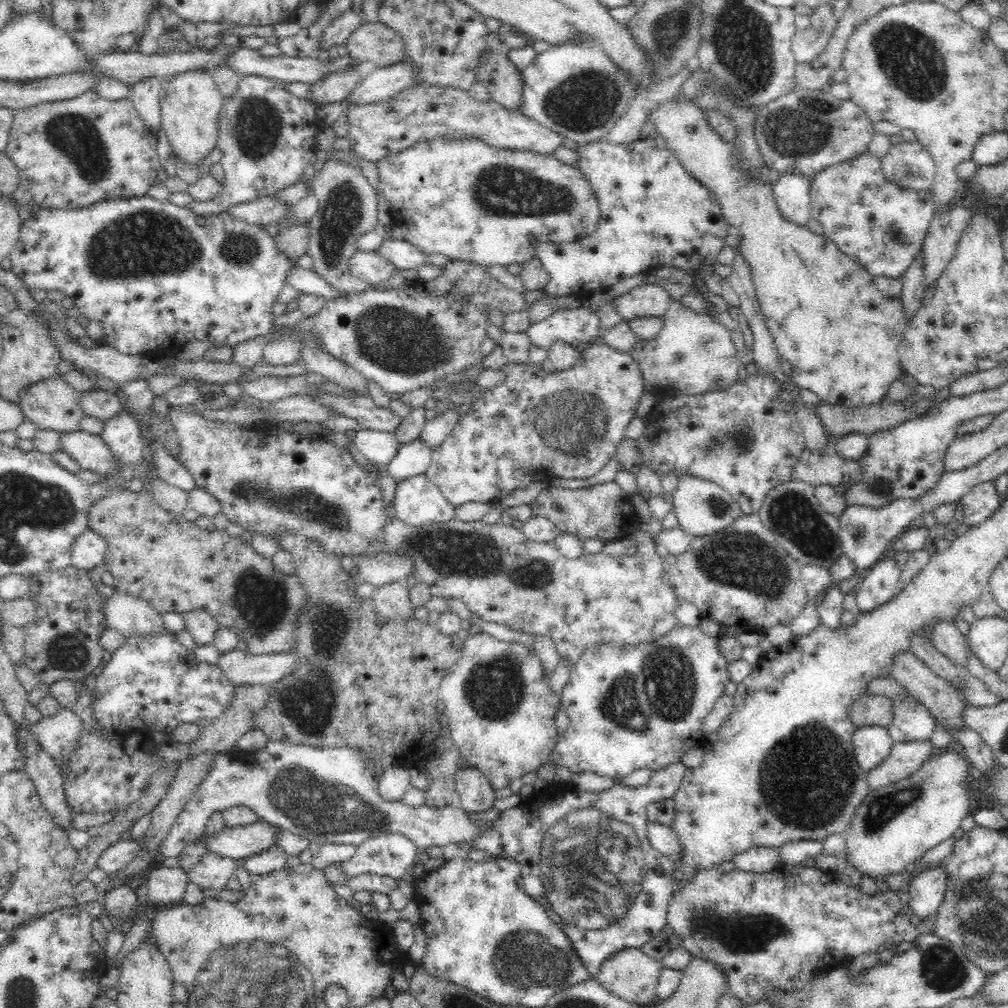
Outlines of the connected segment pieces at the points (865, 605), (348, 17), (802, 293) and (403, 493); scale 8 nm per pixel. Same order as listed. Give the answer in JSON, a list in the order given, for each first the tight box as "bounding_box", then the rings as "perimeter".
[{"bounding_box":[854,555,901,612],"perimeter":[[[887,555],[866,570],[854,592],[860,612],[872,612],[898,593],[901,569],[896,560]]]},{"bounding_box":[320,7,364,49],"perimeter":[[[350,7],[346,12],[339,14],[336,18],[328,21],[328,26],[322,34],[322,40],[320,40],[320,48],[326,49],[335,44],[344,45],[347,41],[348,35],[352,34],[356,28],[361,24],[364,24],[363,11],[356,9],[356,7]]]},{"bounding_box":[650,98,907,408],"perimeter":[[[674,98],[655,111],[650,122],[655,123],[654,128],[664,137],[667,148],[686,171],[720,199],[730,230],[743,236],[738,248],[750,265],[768,332],[781,357],[790,364],[792,383],[799,389],[813,392],[820,403],[832,406],[862,408],[882,401],[888,386],[902,372],[899,346],[907,323],[902,297],[894,298],[880,292],[874,286],[869,270],[843,254],[826,236],[784,220],[773,197],[773,184],[764,185],[752,172],[744,175],[738,171],[732,157],[732,145],[710,131],[706,115],[694,107],[692,101],[676,103]]]},{"bounding_box":[394,473,454,526],"perimeter":[[[420,473],[404,480],[396,482],[394,508],[396,516],[404,523],[414,526],[432,524],[432,522],[444,522],[453,518],[454,506],[450,504],[441,490],[431,482],[426,473]]]}]

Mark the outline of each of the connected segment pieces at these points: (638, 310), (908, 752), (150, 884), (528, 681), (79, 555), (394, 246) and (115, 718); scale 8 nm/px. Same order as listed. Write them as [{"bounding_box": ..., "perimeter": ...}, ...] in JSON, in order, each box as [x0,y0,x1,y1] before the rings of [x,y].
[{"bounding_box":[614,282,672,322],"perimeter":[[[647,282],[614,298],[614,305],[618,307],[626,322],[636,317],[662,317],[672,302],[672,295],[667,289],[656,283]]]},{"bounding_box":[865,740,934,790],"perimeter":[[[929,740],[893,742],[890,754],[875,769],[867,771],[865,777],[870,790],[878,790],[909,777],[924,759],[934,753],[934,748]]]},{"bounding_box":[144,867,189,907],"perimeter":[[[179,867],[154,868],[146,876],[144,889],[154,907],[181,902],[189,878]]]},{"bounding_box":[439,632,562,790],"perimeter":[[[482,632],[466,638],[462,658],[441,680],[439,699],[446,706],[448,718],[448,730],[445,732],[466,762],[490,779],[494,790],[510,785],[512,780],[528,772],[537,771],[543,764],[551,763],[550,756],[559,738],[555,721],[556,713],[562,708],[562,692],[550,687],[550,678],[551,674],[544,669],[538,654],[524,643],[500,641]]]},{"bounding_box":[71,529,107,570],"perimeter":[[[86,529],[72,544],[71,565],[76,569],[92,570],[95,566],[102,566],[106,553],[107,544],[104,538],[93,530]]]},{"bounding_box":[376,240,431,270],"perimeter":[[[384,240],[382,247],[376,251],[398,270],[415,270],[431,261],[431,255],[406,240]]]},{"bounding_box":[59,632,235,814],"perimeter":[[[166,632],[162,635],[153,635],[152,637],[145,638],[130,638],[126,641],[123,648],[116,650],[116,653],[112,653],[112,659],[106,664],[102,674],[97,676],[95,688],[91,692],[91,707],[93,710],[94,723],[96,726],[82,725],[82,734],[78,737],[76,746],[71,750],[71,755],[59,764],[60,774],[63,778],[63,789],[64,789],[64,800],[66,804],[69,804],[71,812],[73,814],[116,814],[124,813],[130,804],[136,804],[140,802],[144,790],[150,786],[150,778],[160,772],[160,768],[164,768],[164,764],[169,760],[164,757],[157,756],[157,749],[165,743],[167,736],[171,736],[174,730],[183,723],[196,722],[199,719],[214,720],[217,716],[230,704],[232,700],[235,686],[230,682],[230,679],[224,675],[224,672],[219,668],[218,665],[208,665],[208,663],[199,662],[194,655],[194,652],[187,652],[181,644],[176,640],[176,637]]]}]

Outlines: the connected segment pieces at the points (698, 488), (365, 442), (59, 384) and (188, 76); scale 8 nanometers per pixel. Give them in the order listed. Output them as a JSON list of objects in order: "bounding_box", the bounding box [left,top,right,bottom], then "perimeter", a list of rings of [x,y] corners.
[{"bounding_box":[673,476,743,537],"perimeter":[[[684,476],[678,480],[677,489],[673,493],[673,506],[679,526],[695,537],[720,532],[743,515],[741,506],[730,493],[713,482],[693,476]]]},{"bounding_box":[353,427,401,466],"perimeter":[[[364,427],[356,431],[353,444],[362,456],[378,466],[387,465],[396,456],[401,445],[395,434]]]},{"bounding_box":[18,376,85,433],"perimeter":[[[57,376],[35,383],[24,388],[24,392],[20,392],[20,398],[18,398],[18,405],[24,413],[25,420],[34,422],[42,430],[56,430],[63,433],[78,430],[78,421],[85,415],[77,403],[82,392],[72,388]]]},{"bounding_box":[161,69,225,164],"perimeter":[[[190,69],[164,80],[166,92],[161,103],[161,126],[166,130],[175,159],[198,164],[215,148],[218,142],[216,120],[220,116],[225,96],[220,92],[214,77],[204,69]]]}]

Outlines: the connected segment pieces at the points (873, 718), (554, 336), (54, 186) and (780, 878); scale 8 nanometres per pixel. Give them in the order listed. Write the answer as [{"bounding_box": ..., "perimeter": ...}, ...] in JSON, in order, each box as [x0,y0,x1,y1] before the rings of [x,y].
[{"bounding_box":[848,693,895,728],"perimeter":[[[872,693],[856,698],[848,713],[857,728],[866,725],[888,728],[895,718],[892,699]]]},{"bounding_box":[527,306,600,348],"perimeter":[[[581,306],[575,309],[562,309],[540,322],[532,323],[527,330],[531,343],[549,348],[556,342],[574,344],[593,343],[599,338],[600,317],[596,310]]]},{"bounding_box":[3,89,162,210],"perimeter":[[[88,89],[85,93],[79,94],[74,98],[57,100],[56,102],[44,102],[14,112],[8,145],[3,154],[12,163],[16,164],[18,175],[20,175],[19,185],[32,194],[34,205],[42,208],[57,208],[62,210],[79,209],[104,199],[138,198],[144,196],[150,186],[159,183],[158,171],[162,168],[157,152],[157,134],[144,125],[143,119],[135,110],[135,105],[131,98],[121,98],[116,101],[104,99],[97,94],[96,89]]]},{"bounding_box":[667,864,935,1005],"perimeter":[[[805,864],[787,865],[784,870],[774,870],[768,873],[745,872],[744,870],[736,869],[730,874],[722,874],[721,870],[713,869],[696,875],[694,880],[686,882],[684,886],[679,887],[678,891],[673,891],[669,900],[669,908],[667,914],[667,922],[672,930],[680,935],[680,944],[692,953],[695,957],[714,961],[716,966],[720,967],[726,973],[726,981],[728,981],[728,990],[732,991],[736,997],[740,998],[745,1005],[756,1004],[758,1001],[763,1001],[768,998],[768,994],[780,992],[780,990],[800,990],[806,986],[812,978],[812,974],[816,974],[820,968],[838,963],[843,957],[855,959],[857,956],[864,954],[879,954],[884,950],[895,951],[898,944],[902,942],[913,941],[920,933],[928,933],[933,927],[935,915],[922,920],[920,926],[915,926],[910,921],[910,917],[904,912],[900,897],[895,891],[886,889],[885,891],[875,891],[868,894],[862,891],[860,886],[849,886],[838,879],[835,872],[822,872],[814,866]]]}]

